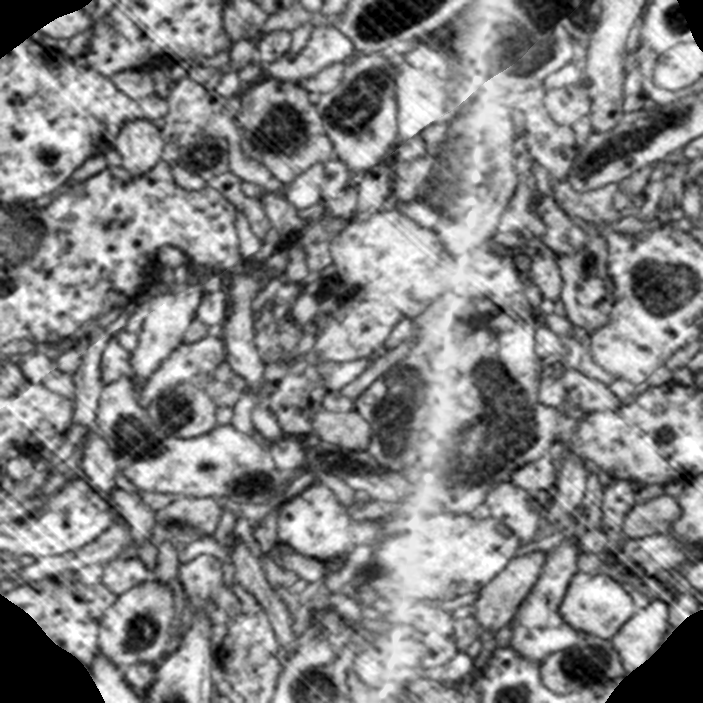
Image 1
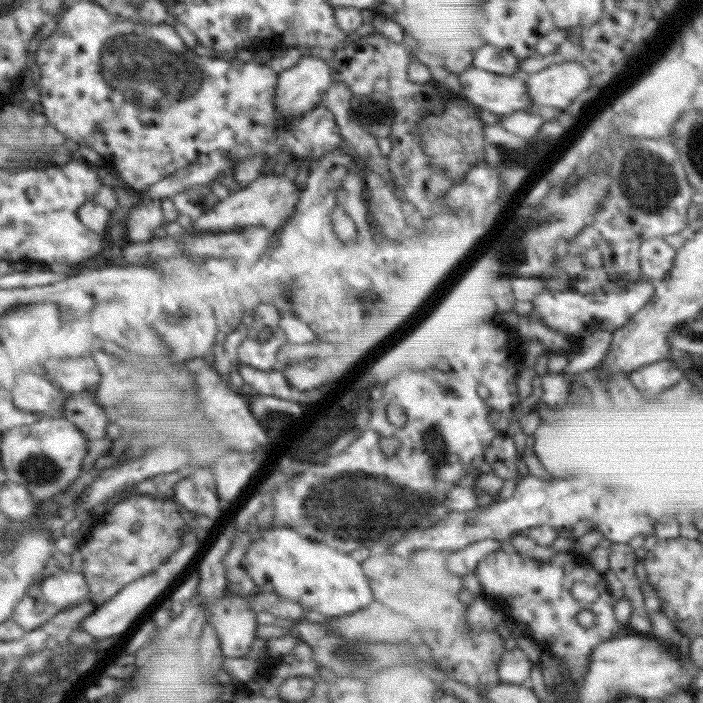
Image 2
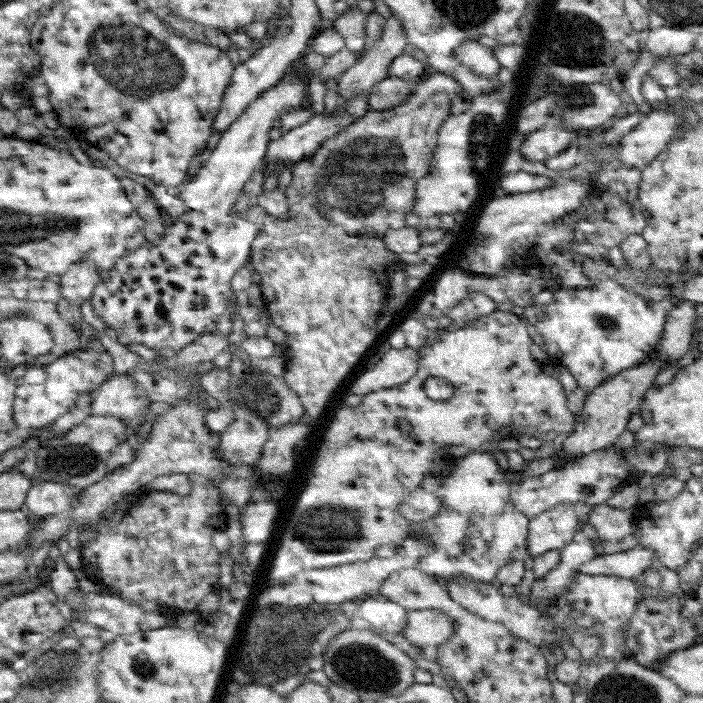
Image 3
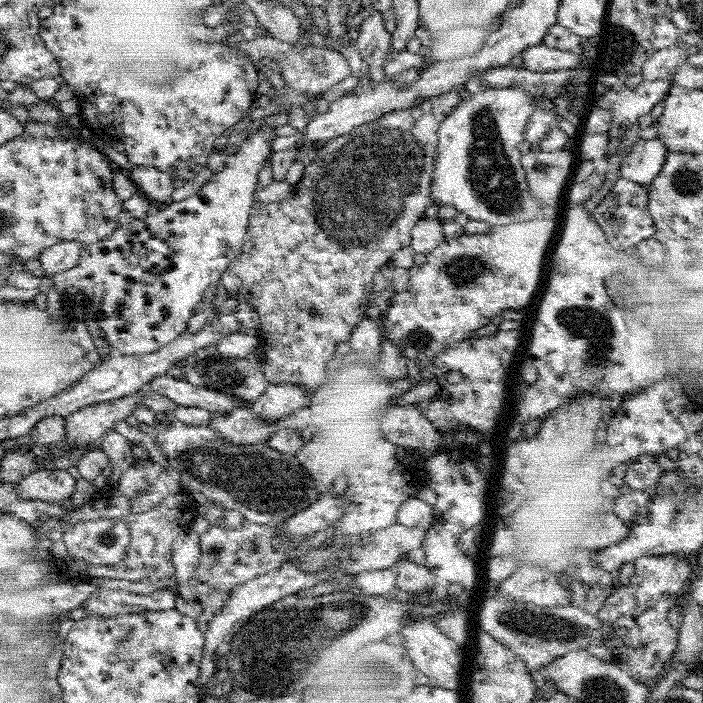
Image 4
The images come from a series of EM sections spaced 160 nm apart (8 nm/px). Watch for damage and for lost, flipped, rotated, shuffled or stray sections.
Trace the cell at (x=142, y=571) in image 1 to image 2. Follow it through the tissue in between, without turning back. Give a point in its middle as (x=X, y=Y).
(x=31, y=393)

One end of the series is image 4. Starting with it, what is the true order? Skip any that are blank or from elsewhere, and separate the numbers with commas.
4, 3, 2, 1

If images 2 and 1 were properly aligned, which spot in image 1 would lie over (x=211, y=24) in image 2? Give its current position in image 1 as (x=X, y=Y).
(x=33, y=167)

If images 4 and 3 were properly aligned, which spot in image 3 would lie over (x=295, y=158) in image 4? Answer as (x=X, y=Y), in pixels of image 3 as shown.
(x=278, y=156)

